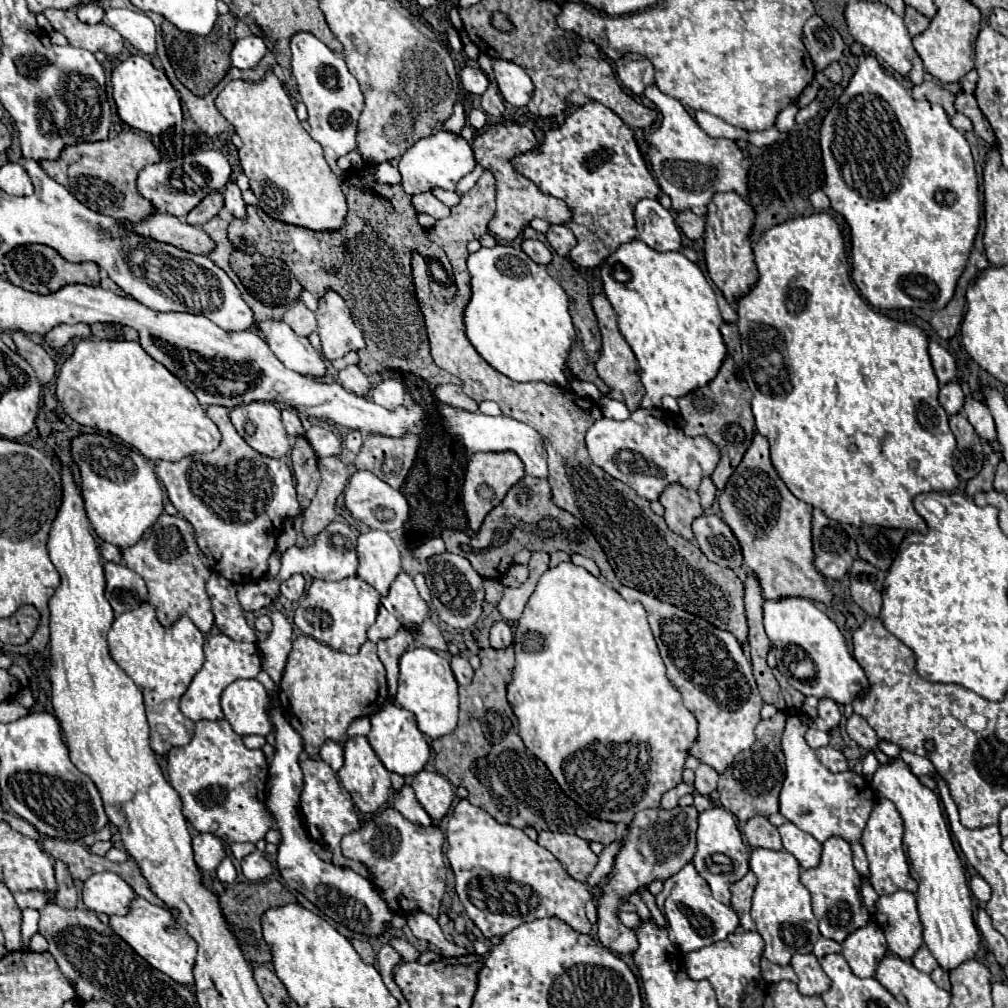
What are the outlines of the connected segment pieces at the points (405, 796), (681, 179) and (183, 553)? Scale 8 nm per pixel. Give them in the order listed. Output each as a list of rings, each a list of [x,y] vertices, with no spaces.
[[[404,786],[400,792],[396,792],[394,796],[394,808],[404,816],[408,818],[410,822],[418,824],[418,826],[432,826],[432,818],[426,814],[426,810],[418,804],[416,796],[414,796],[414,790],[410,786]]]
[[[654,84],[648,86],[644,96],[652,100],[656,108],[662,112],[662,122],[658,130],[650,132],[646,136],[646,142],[648,142],[648,160],[650,160],[652,172],[662,192],[666,192],[672,198],[672,210],[676,212],[692,210],[694,214],[704,216],[704,210],[712,200],[712,194],[716,194],[716,190],[720,192],[732,190],[744,196],[748,172],[742,168],[744,156],[738,150],[738,146],[732,140],[708,136],[690,118],[690,114],[680,102],[662,94]]]
[[[164,512],[138,544],[132,548],[122,548],[122,558],[130,570],[138,572],[144,578],[148,586],[148,602],[156,608],[156,616],[162,626],[168,628],[182,616],[188,616],[200,632],[210,632],[212,608],[206,594],[210,570],[202,560],[200,548],[196,546],[192,526],[188,526],[184,518]]]

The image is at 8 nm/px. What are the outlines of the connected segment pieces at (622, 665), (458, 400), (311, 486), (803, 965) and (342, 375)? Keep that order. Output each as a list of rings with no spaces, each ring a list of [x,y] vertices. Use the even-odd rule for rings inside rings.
[[[560,562],[558,566],[548,568],[542,574],[522,616],[518,618],[518,628],[514,634],[514,650],[516,650],[516,666],[512,672],[512,682],[508,684],[508,702],[514,710],[514,714],[518,716],[522,742],[534,756],[538,756],[548,766],[548,770],[552,772],[552,776],[556,778],[560,788],[574,802],[578,802],[584,810],[588,810],[588,814],[592,814],[594,818],[604,818],[608,822],[630,824],[634,812],[644,810],[644,808],[658,808],[662,794],[682,782],[686,752],[692,746],[692,742],[696,740],[696,718],[680,702],[680,692],[666,678],[664,662],[660,658],[656,640],[652,636],[648,618],[646,618],[646,610],[638,602],[636,604],[626,602],[614,588],[600,582],[584,568],[574,566],[572,562]]]
[[[444,384],[444,386],[438,386],[434,388],[434,396],[448,404],[448,406],[454,406],[454,408],[462,408],[462,410],[468,410],[468,412],[476,412],[478,410],[478,402],[472,400],[470,396],[466,396],[462,392],[460,386],[454,386],[454,384]]]
[[[298,436],[292,446],[292,472],[296,478],[296,494],[300,502],[298,516],[306,510],[310,500],[316,494],[316,488],[320,484],[320,470],[318,470],[318,456],[308,444],[306,438]]]
[[[794,954],[790,966],[798,974],[798,990],[804,996],[820,996],[830,988],[830,980],[824,974],[818,958],[814,954]]]
[[[346,366],[344,370],[340,370],[338,382],[346,390],[354,392],[356,396],[364,396],[364,398],[370,394],[370,388],[372,388],[372,382],[362,374],[362,370],[358,366]]]

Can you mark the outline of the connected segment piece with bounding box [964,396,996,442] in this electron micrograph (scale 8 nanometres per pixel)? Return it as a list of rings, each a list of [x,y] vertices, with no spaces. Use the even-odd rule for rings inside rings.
[[[970,396],[966,398],[966,404],[964,404],[964,414],[968,418],[968,422],[974,426],[976,434],[988,442],[994,442],[996,440],[996,428],[994,428],[994,420],[992,420],[992,414],[990,410],[978,402],[978,400],[972,400]]]

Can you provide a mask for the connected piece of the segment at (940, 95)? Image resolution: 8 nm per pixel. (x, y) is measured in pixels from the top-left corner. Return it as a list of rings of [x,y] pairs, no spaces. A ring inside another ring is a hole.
[[[922,82],[920,86],[914,86],[912,88],[912,96],[916,100],[924,98],[924,100],[930,100],[930,102],[940,104],[950,118],[956,114],[956,108],[954,108],[954,98],[956,96],[950,90],[946,90],[944,86],[936,84],[936,82]]]

